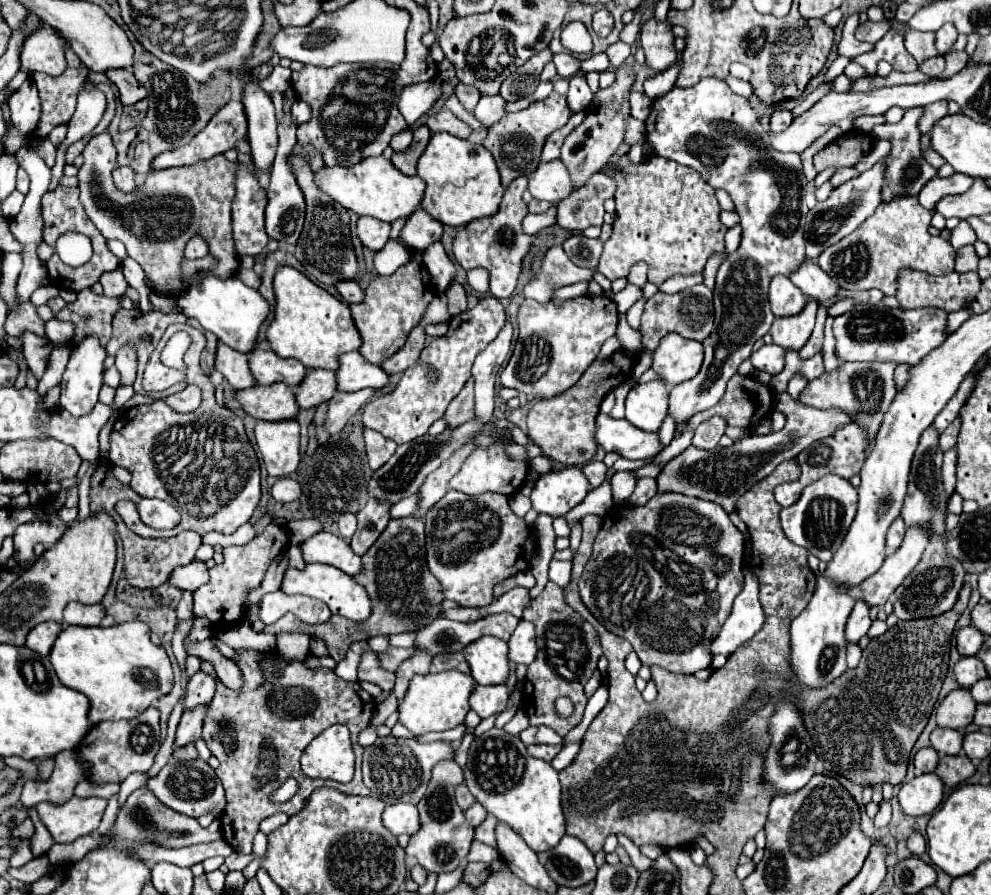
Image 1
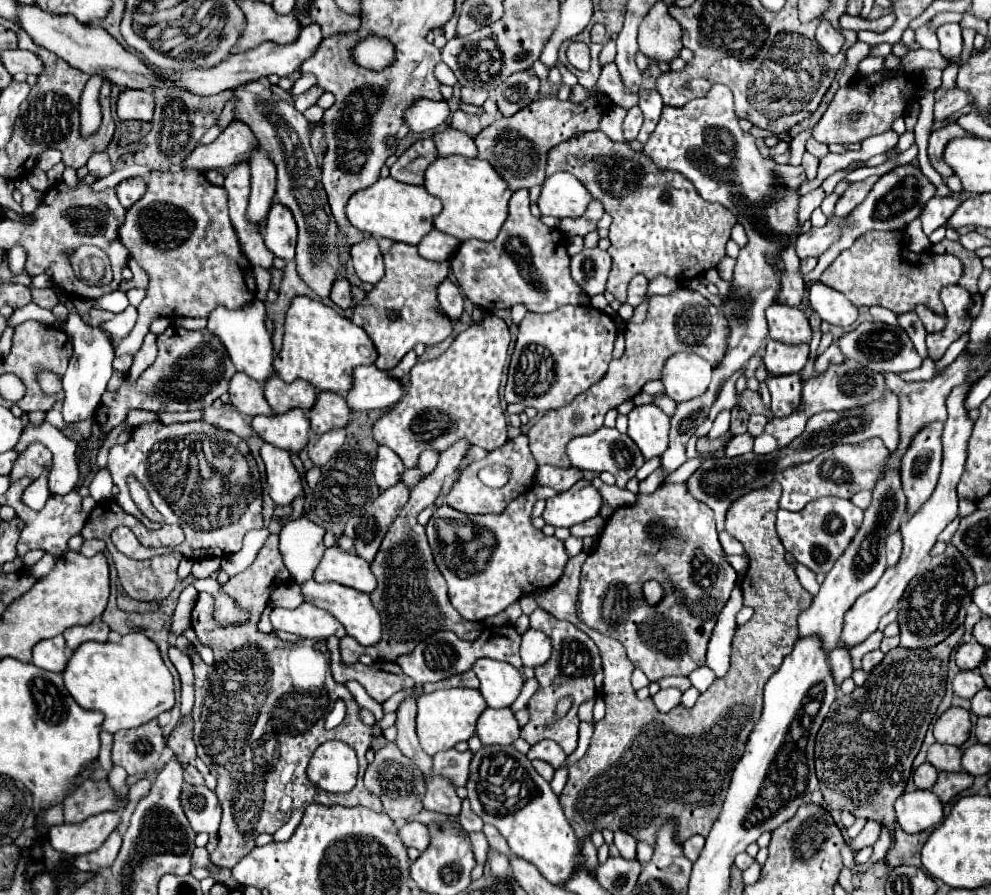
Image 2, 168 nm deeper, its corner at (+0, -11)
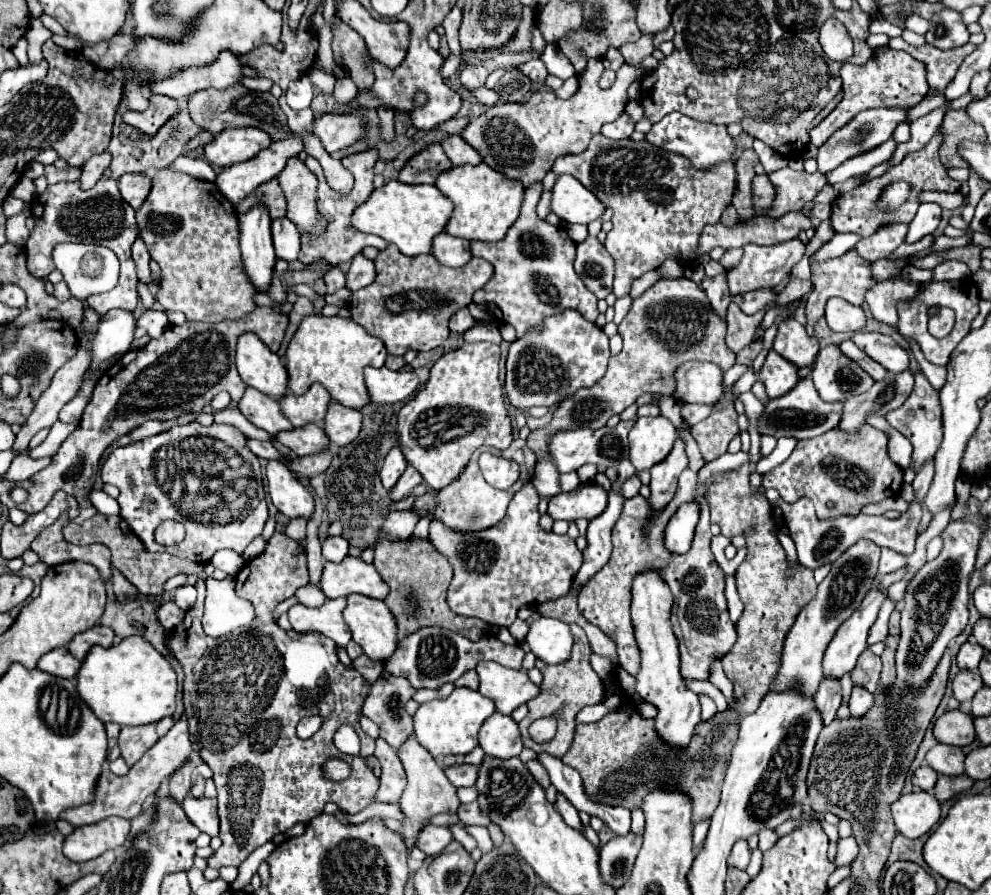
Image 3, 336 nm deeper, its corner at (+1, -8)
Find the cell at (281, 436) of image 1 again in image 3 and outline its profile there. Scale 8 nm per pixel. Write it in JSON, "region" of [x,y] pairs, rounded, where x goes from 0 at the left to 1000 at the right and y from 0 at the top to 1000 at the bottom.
{"region":[[[271,516],[269,541],[273,561],[284,574],[288,574],[294,581],[296,579],[314,581],[318,572],[318,559],[314,550],[300,534],[296,534],[296,530],[292,530],[290,521],[284,521],[282,516]]]}

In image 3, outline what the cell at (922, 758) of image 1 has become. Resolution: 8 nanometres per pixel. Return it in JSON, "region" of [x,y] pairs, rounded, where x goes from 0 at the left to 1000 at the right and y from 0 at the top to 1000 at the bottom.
{"region":[[[929,856],[929,858],[925,858],[921,863],[919,874],[921,874],[923,880],[933,883],[933,885],[939,885],[943,880],[943,874],[946,874],[946,863],[941,863],[937,856]]]}

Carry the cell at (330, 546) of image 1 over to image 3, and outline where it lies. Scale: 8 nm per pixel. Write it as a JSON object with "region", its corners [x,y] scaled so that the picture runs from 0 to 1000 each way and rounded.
{"region":[[[350,621],[342,630],[328,628],[322,655],[334,670],[352,664],[366,664],[370,668],[388,670],[393,664],[393,655],[382,646],[378,632],[368,630],[364,623],[358,621]]]}

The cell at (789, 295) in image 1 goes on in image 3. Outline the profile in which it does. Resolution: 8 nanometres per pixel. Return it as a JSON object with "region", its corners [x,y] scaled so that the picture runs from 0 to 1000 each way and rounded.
{"region":[[[794,355],[786,364],[780,391],[798,407],[802,407],[804,411],[812,411],[820,409],[820,402],[826,393],[826,382],[824,378],[816,378],[812,366],[804,358]]]}

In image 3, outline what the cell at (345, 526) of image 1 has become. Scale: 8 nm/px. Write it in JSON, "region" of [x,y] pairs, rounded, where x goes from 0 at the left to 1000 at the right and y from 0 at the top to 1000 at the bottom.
{"region":[[[334,599],[326,606],[326,623],[332,628],[344,628],[352,617],[352,608],[344,599]]]}

